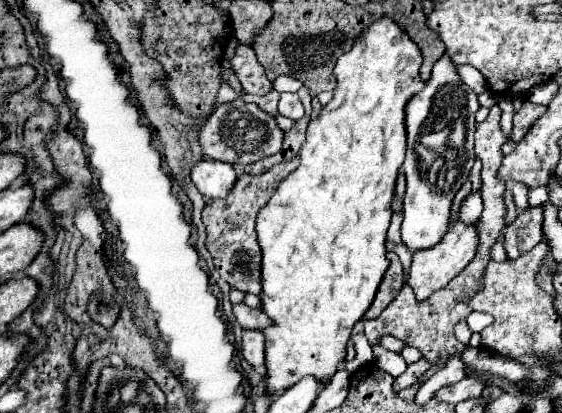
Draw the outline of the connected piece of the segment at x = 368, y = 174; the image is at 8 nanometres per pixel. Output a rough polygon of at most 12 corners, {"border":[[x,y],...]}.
{"border":[[382,16],[258,212],[268,392],[388,268],[420,48]]}

